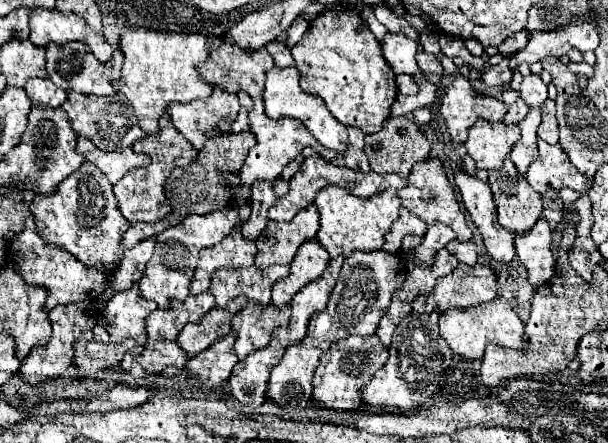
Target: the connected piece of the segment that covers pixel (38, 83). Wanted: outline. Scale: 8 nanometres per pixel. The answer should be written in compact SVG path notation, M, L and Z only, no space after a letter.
M31 77L25 83L25 93L29 95L33 105L45 105L45 107L59 107L67 99L67 93L55 87L45 77Z

